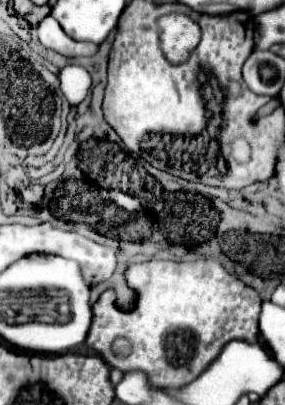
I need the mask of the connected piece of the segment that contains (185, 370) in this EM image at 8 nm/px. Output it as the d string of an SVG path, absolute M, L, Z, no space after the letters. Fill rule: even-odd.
M200 258L192 262L174 260L148 260L142 264L132 264L124 272L126 284L138 294L138 308L132 312L122 312L116 308L116 292L110 288L100 294L98 302L92 306L94 318L86 338L86 346L98 352L108 366L126 372L140 370L148 376L150 384L156 388L178 388L192 382L208 364L220 354L224 344L230 340L258 340L258 314L260 296L254 288L246 286L238 276L228 274L218 260Z

